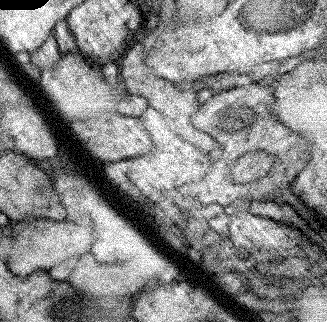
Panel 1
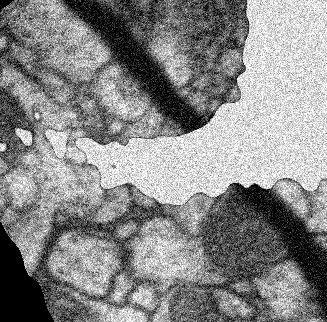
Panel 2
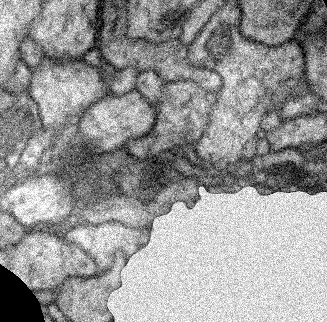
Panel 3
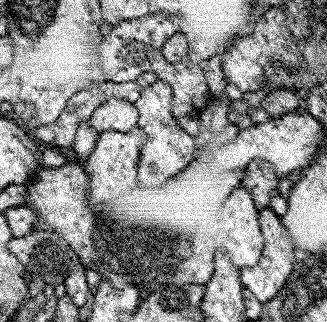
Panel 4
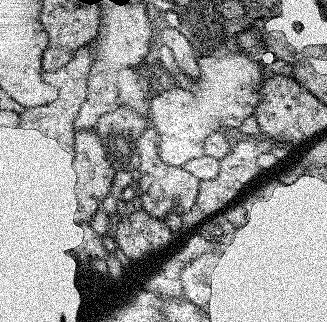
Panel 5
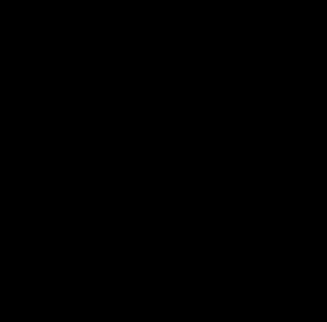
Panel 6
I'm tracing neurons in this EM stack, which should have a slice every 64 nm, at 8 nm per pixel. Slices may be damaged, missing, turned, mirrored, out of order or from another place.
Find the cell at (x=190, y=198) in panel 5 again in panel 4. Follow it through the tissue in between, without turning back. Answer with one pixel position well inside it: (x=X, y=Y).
(x=167, y=152)

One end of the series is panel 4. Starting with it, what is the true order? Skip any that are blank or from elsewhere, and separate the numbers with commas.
4, 2, 1, 3, 5

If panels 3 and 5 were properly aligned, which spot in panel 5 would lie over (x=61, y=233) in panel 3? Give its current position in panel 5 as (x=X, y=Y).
(x=90, y=47)

